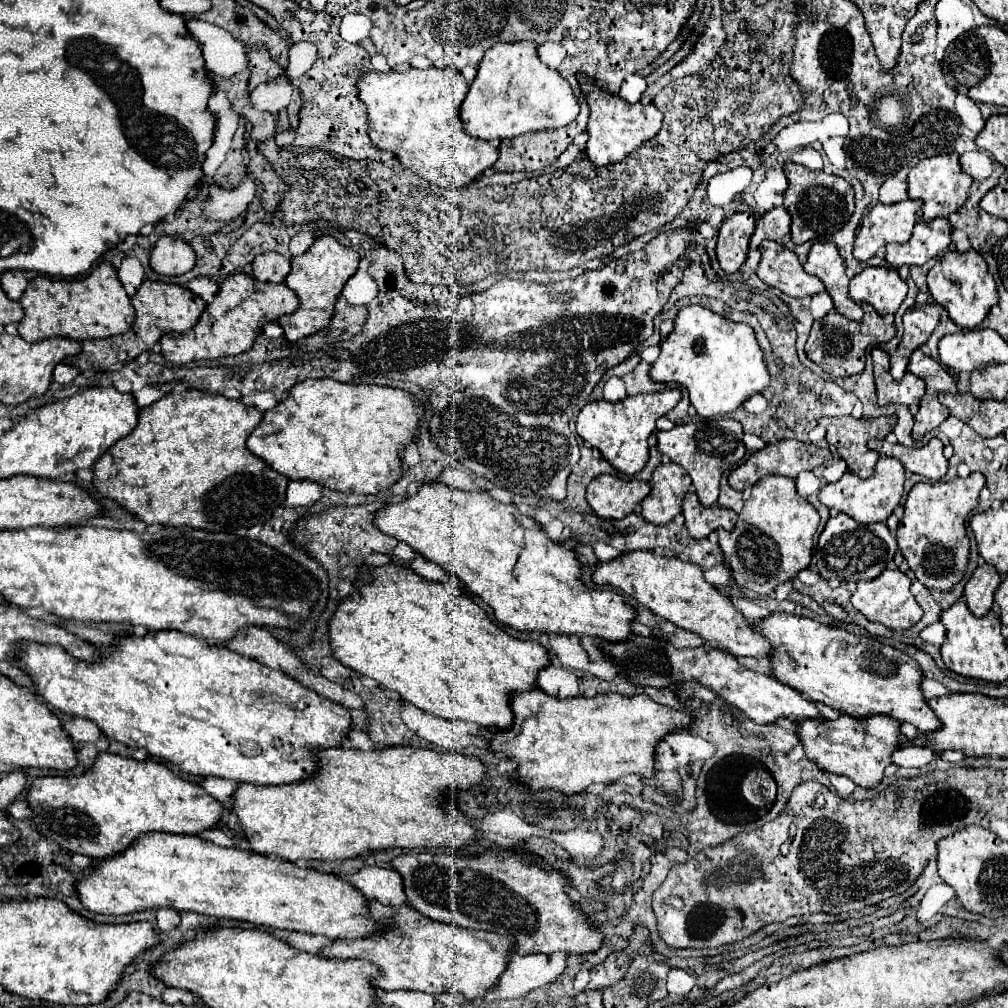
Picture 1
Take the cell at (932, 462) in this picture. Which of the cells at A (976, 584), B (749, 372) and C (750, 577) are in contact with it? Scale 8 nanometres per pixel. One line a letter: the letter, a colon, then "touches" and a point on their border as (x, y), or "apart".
A: apart
B: apart
C: apart

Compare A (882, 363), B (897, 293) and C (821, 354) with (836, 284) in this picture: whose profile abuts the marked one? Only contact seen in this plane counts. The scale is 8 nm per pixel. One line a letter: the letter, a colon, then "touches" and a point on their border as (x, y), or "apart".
A: apart
B: touches (849, 294)
C: touches (846, 317)

